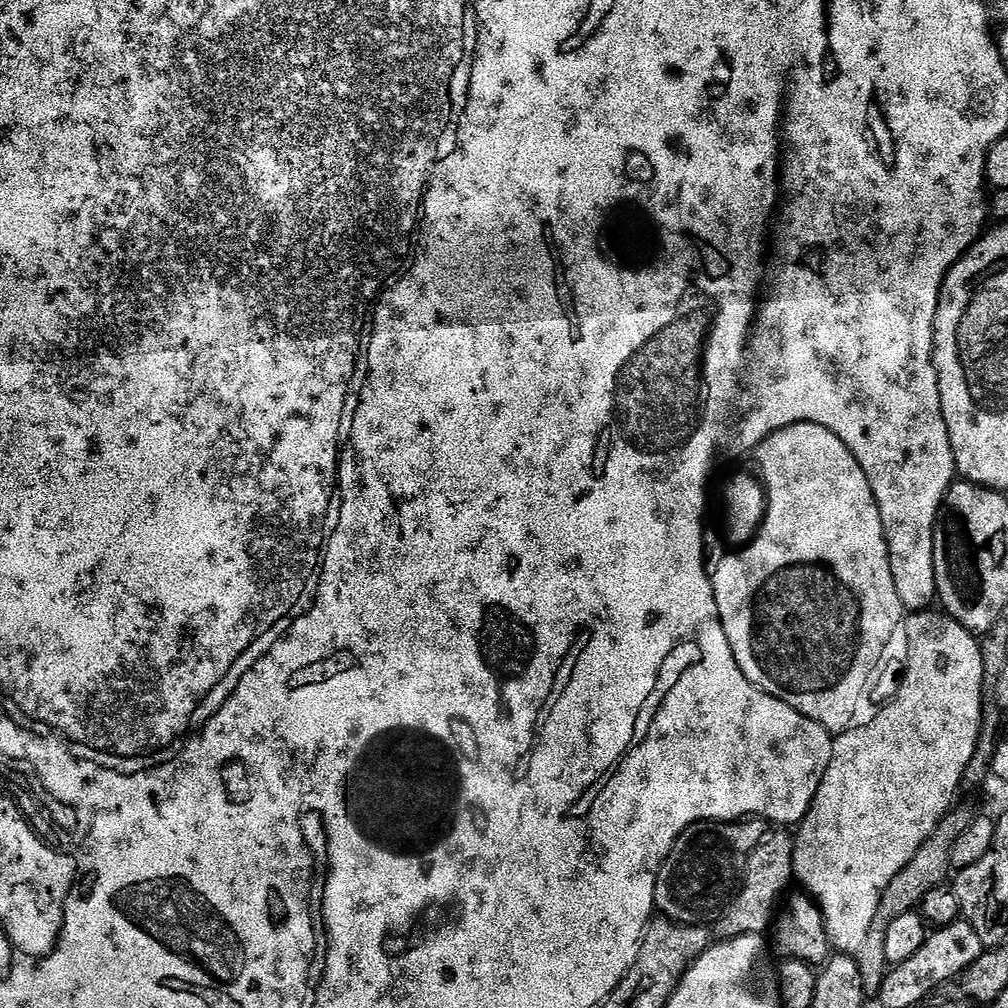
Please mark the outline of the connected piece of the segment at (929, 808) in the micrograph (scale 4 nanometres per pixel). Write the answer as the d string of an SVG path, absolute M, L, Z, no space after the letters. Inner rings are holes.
M940 610L911 613L905 621L905 630L908 638L906 658L922 660L926 678L930 678L926 680L927 688L918 685L895 689L891 699L896 703L896 710L888 703L883 707L888 714L902 714L902 690L908 690L908 715L905 720L902 716L894 720L886 718L886 724L882 726L892 730L858 730L854 726L833 739L830 766L826 766L826 774L816 787L808 815L798 825L800 833L797 831L794 836L795 879L822 910L832 947L840 954L857 954L869 947L868 935L873 935L872 923L880 915L880 899L886 886L894 882L894 874L918 854L926 838L934 834L938 822L952 811L958 800L956 791L960 783L965 783L968 763L974 758L976 743L980 741L986 703L980 640L967 632L953 616Z

